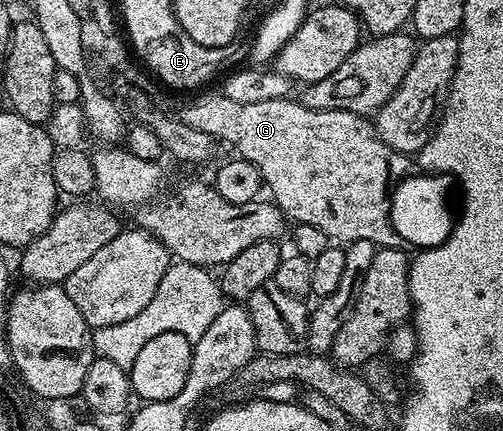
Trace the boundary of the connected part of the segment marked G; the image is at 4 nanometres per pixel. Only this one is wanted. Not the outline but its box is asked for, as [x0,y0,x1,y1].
[180,92,400,247]

